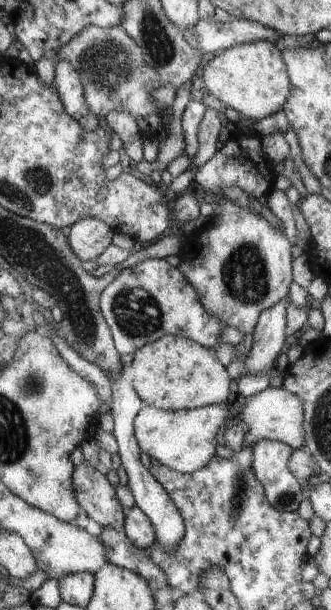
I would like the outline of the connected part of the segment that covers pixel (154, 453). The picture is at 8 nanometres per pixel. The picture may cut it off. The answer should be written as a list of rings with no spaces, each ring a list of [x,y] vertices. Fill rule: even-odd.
[[[228,401],[189,410],[163,410],[146,404],[134,420],[139,448],[170,469],[187,474],[197,472],[213,460],[216,431],[226,423]]]

